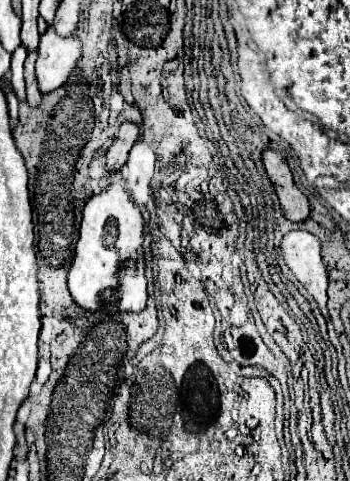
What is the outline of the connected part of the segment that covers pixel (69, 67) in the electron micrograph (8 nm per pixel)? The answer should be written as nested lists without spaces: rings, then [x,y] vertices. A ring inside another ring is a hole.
[[[49,27],[39,41],[39,57],[35,63],[37,85],[41,93],[61,87],[81,57],[81,43],[75,37],[57,37]]]

